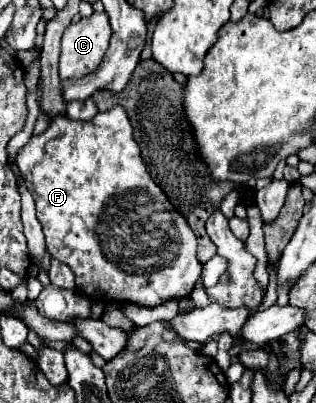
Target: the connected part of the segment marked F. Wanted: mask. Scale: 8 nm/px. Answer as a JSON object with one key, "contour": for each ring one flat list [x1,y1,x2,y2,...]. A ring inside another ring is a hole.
{"contour":[[120,105,98,113,90,121,72,121,66,115,54,119,42,135,32,137,18,151,16,165,36,201,46,249,52,259,72,269,82,293,94,299,158,307,168,299,182,299,194,289,202,271,196,259,196,235,152,181,132,137,132,125]]}

